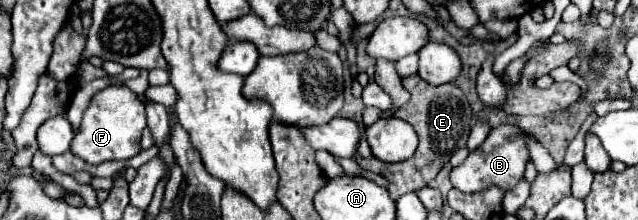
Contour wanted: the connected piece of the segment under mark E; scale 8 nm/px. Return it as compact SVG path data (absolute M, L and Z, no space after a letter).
M417 73L410 78L404 78L404 86L412 94L412 98L408 104L404 104L400 110L396 110L394 116L412 124L412 128L418 132L420 144L416 148L416 154L400 164L386 164L376 158L364 160L358 152L354 155L354 159L362 168L382 174L390 182L388 192L392 198L396 198L396 194L408 194L408 192L418 192L420 188L426 188L430 184L430 180L436 178L436 174L440 172L440 168L444 166L448 156L452 156L458 148L466 146L468 132L470 132L470 120L472 120L472 110L466 100L466 94L458 86L454 86L454 84L432 86L432 84L424 82Z

